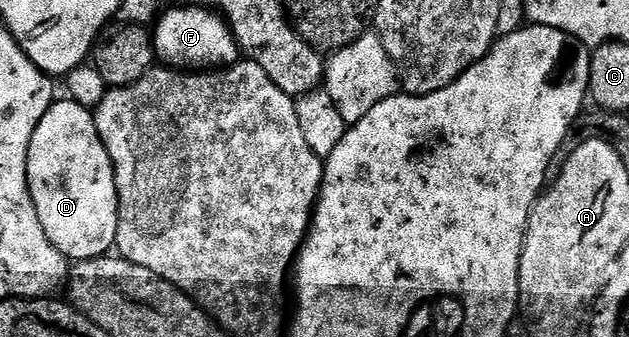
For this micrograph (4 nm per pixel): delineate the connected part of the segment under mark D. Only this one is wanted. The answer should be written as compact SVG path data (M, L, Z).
M71 99L53 100L42 115L42 123L30 139L28 152L28 186L38 211L38 223L46 231L46 239L69 262L89 261L113 252L118 231L118 191L110 155L98 135L96 119L91 108L80 106Z

